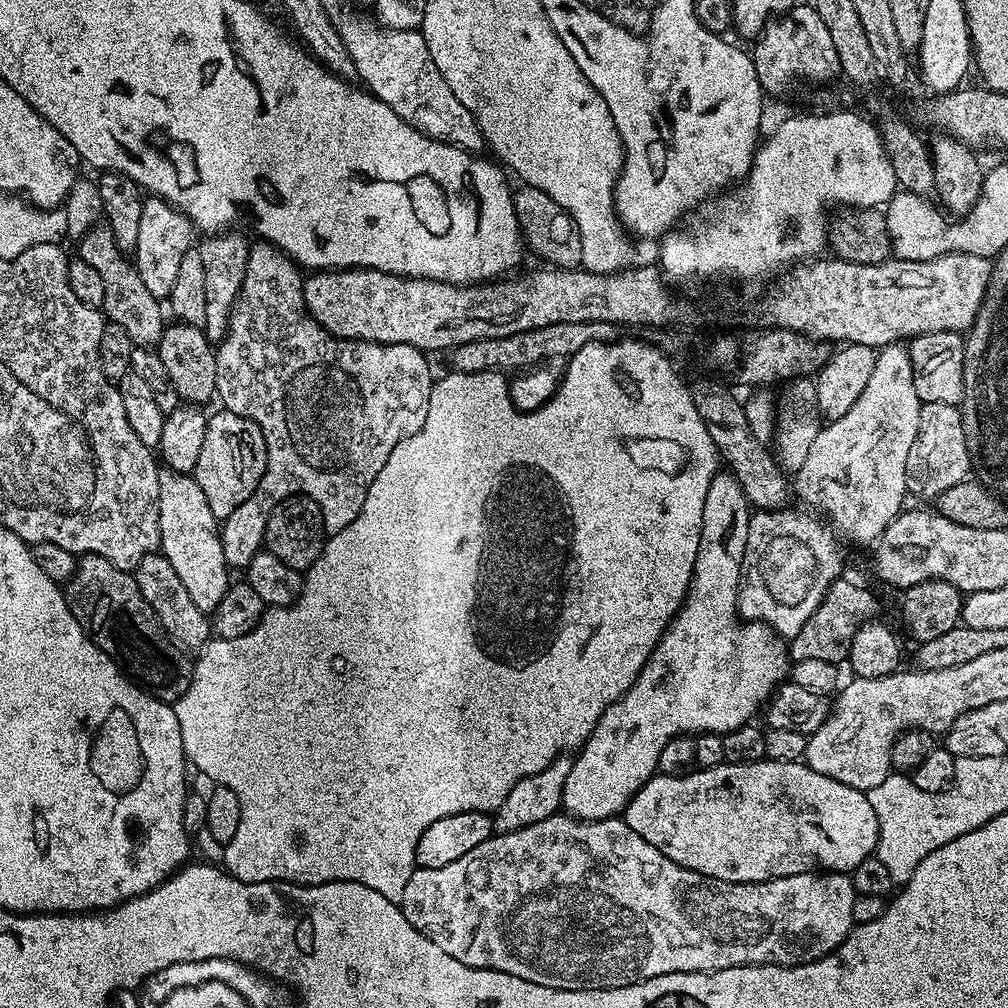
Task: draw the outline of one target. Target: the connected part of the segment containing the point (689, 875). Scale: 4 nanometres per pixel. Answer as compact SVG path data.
M557 814L546 818L542 822L534 822L534 826L526 826L522 830L494 834L486 842L474 846L474 850L470 850L470 854L462 854L462 858L458 858L458 862L450 862L446 866L438 866L437 868L413 867L412 873L410 874L410 882L406 882L406 890L402 890L398 903L400 909L406 914L410 926L414 926L414 930L426 934L426 938L430 938L430 942L434 942L441 950L446 950L446 954L450 954L450 958L458 958L458 962L466 962L466 966L470 966L471 968L489 968L495 972L514 974L514 978L526 978L526 982L534 982L538 986L546 986L547 988L557 988L558 990L586 990L589 992L590 990L606 990L607 988L630 986L631 984L638 984L642 980L658 978L662 974L674 974L675 972L721 972L727 968L742 966L743 964L782 964L787 966L790 964L805 964L811 960L821 960L824 956L828 956L833 952L833 950L847 938L848 933L852 931L854 927L854 902L857 895L858 893L855 890L855 886L852 884L851 875L843 872L824 872L823 874L819 871L803 872L802 874L794 874L793 876L774 878L773 880L767 880L761 884L739 884L738 882L726 882L718 878L710 878L706 874L698 874L686 866L678 866L678 862L666 858L666 854L662 854L662 850L650 846L650 842L646 842L646 838L642 838L642 834L630 830L630 826L623 818L613 818L611 820L577 820L574 816Z

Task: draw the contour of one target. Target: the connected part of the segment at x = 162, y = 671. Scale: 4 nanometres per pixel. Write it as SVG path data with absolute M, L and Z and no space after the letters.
M84 554L76 561L76 572L66 584L68 605L84 627L84 633L94 641L108 657L116 661L121 669L141 688L157 696L159 700L169 702L179 701L180 695L188 690L188 681L192 678L193 665L188 664L185 653L179 644L173 644L172 639L164 633L164 628L158 622L154 610L142 598L136 585L136 577L132 572L123 572L114 562L102 558L98 554Z

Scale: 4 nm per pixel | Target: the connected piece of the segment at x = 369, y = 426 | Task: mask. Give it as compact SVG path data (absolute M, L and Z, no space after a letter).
M256 242L248 250L246 262L246 278L240 287L240 296L232 307L232 317L228 319L228 331L224 339L215 349L216 353L216 396L221 400L227 411L239 416L249 416L264 432L264 441L268 447L268 461L266 470L250 498L234 510L223 520L220 529L222 538L222 550L226 554L226 562L233 569L247 569L248 564L254 558L256 552L261 551L264 543L264 531L266 522L274 510L276 504L281 504L287 496L308 496L313 500L316 496L328 496L328 492L336 492L336 488L348 488L348 504L352 504L352 516L358 518L362 510L362 502L366 502L366 490L370 490L370 482L378 480L378 470L386 466L386 458L390 458L390 450L398 446L406 438L418 434L422 430L422 422L426 422L426 414L430 410L430 390L434 383L432 368L428 365L429 357L420 349L409 344L375 344L373 340L346 340L337 339L332 333L327 332L321 324L309 316L308 309L304 307L304 282L305 277L301 269L291 256L281 252L275 244Z

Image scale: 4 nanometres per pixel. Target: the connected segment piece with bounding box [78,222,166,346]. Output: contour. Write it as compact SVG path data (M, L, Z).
M97 223L85 236L79 237L79 259L85 260L90 266L98 270L105 286L105 300L102 312L111 323L122 326L126 334L130 334L133 345L156 346L159 345L166 327L166 320L160 317L161 301L150 294L135 263L126 257L125 249L118 246L114 234L109 230L107 223Z

